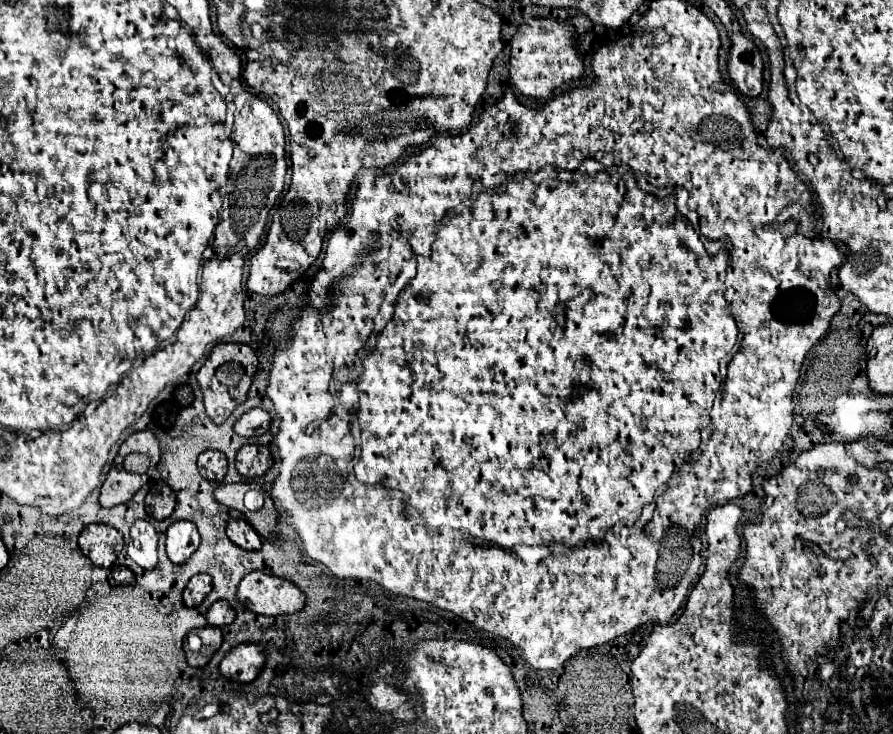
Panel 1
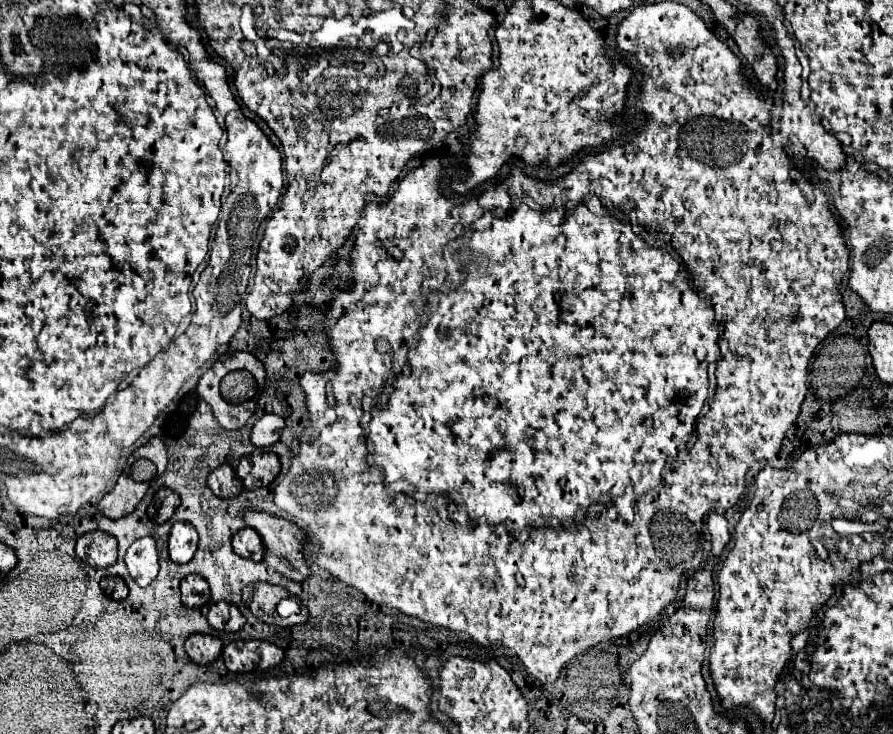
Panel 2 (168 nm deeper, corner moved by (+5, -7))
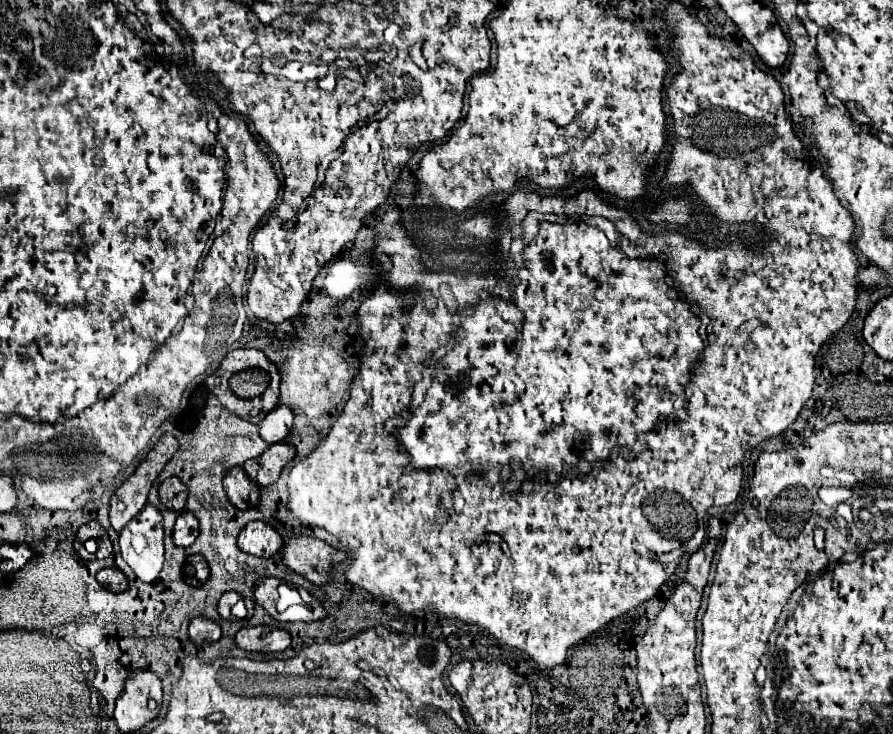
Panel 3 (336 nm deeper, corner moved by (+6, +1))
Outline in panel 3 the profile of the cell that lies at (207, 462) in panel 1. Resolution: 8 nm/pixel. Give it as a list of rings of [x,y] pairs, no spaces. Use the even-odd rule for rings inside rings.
[[[242,467],[228,469],[224,473],[222,485],[224,485],[224,491],[226,491],[230,503],[236,505],[238,509],[248,509],[258,503],[258,497],[260,497],[258,485],[248,479],[248,475],[242,471]]]

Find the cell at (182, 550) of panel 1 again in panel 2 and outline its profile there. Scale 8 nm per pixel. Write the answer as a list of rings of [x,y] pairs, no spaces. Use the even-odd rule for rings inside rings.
[[[175,523],[169,535],[169,557],[175,563],[189,563],[197,549],[197,531],[189,523]]]

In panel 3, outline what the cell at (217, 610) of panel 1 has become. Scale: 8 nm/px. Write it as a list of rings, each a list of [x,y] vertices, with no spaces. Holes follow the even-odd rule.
[[[234,591],[224,593],[224,595],[220,597],[220,601],[218,601],[218,615],[220,615],[222,619],[232,619],[230,609],[232,609],[232,605],[234,605],[234,603],[238,603],[240,599],[242,599],[242,597],[240,597],[238,593],[234,593]]]

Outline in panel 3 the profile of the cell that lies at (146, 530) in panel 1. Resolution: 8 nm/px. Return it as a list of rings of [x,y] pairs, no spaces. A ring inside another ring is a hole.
[[[146,505],[126,529],[120,531],[122,559],[144,583],[156,581],[164,563],[164,529],[162,515],[156,507]]]

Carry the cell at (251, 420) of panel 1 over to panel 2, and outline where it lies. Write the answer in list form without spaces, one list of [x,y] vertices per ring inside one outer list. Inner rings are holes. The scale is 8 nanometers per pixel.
[[[263,415],[261,419],[255,421],[253,425],[253,431],[251,431],[251,441],[255,443],[255,447],[263,449],[263,447],[269,447],[273,443],[279,441],[279,435],[281,435],[281,429],[285,427],[285,421],[283,417],[279,415]]]

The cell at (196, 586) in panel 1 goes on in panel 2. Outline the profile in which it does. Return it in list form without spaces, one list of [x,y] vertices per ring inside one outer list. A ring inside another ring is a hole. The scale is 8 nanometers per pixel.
[[[187,575],[181,581],[181,601],[187,607],[201,607],[209,601],[209,585],[199,575]]]

